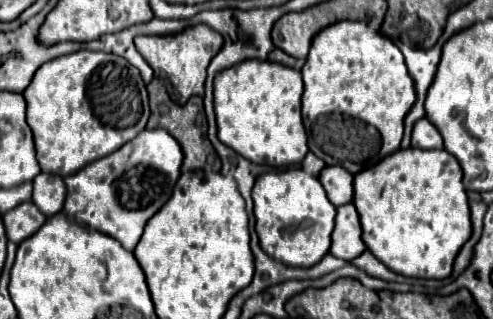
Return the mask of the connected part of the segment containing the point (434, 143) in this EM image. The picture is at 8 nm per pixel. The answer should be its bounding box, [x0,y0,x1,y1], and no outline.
[412,118,444,150]

